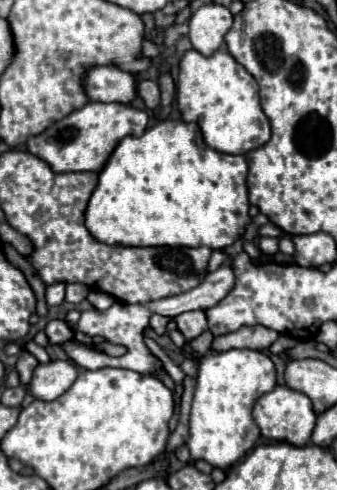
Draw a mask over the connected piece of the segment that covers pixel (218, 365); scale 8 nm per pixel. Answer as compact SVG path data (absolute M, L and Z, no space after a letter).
M240 348L206 354L200 360L196 376L196 390L190 410L190 434L186 440L192 460L202 458L216 468L228 468L252 450L260 438L260 428L252 420L254 402L274 386L276 368L264 352Z

